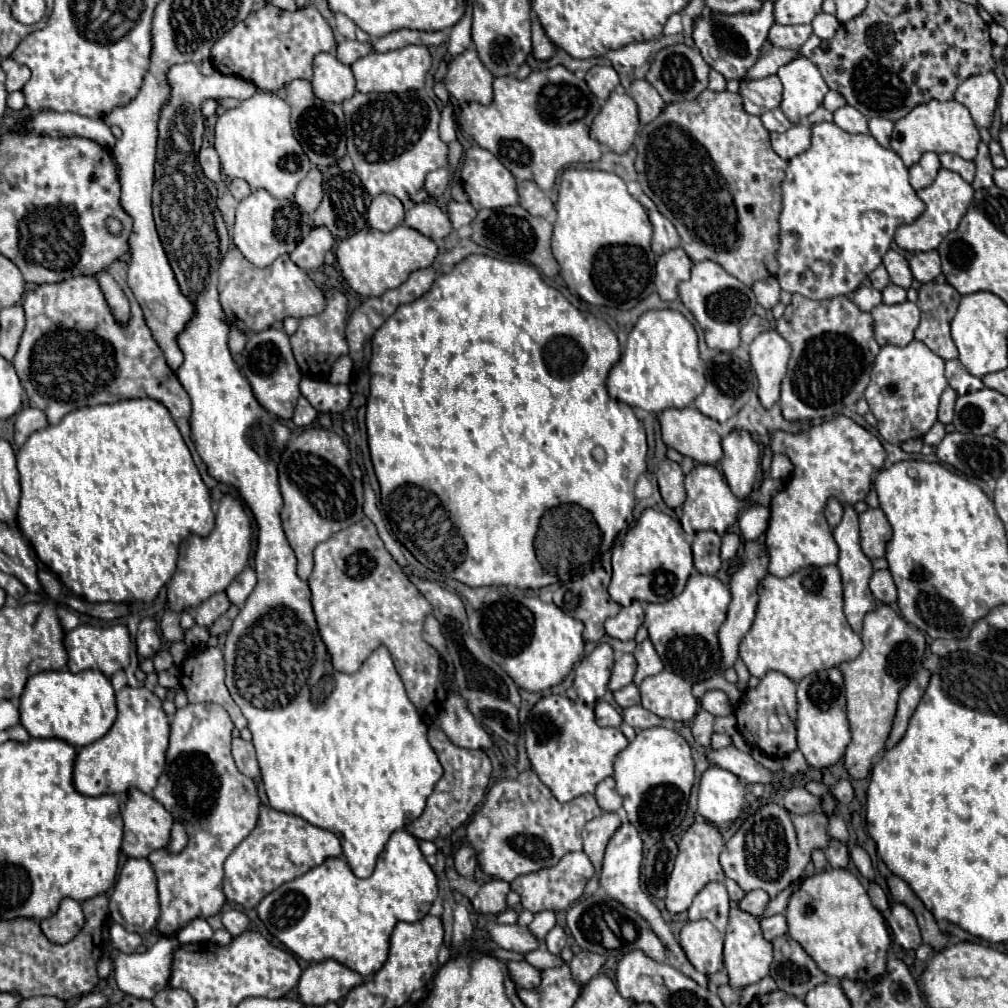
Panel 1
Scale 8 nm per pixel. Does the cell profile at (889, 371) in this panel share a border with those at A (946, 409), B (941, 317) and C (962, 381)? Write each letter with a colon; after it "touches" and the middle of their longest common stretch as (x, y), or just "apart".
A: touches (939, 402)
B: touches (930, 349)
C: touches (944, 374)

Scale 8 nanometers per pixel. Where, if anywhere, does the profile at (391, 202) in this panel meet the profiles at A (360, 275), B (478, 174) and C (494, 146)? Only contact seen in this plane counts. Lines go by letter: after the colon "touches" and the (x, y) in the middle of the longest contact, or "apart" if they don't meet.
A: touches (384, 231)
B: apart
C: apart

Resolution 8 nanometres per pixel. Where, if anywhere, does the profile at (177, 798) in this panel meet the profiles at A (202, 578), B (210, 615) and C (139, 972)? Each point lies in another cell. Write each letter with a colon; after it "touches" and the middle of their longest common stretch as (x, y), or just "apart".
A: apart
B: apart
C: touches (168, 935)

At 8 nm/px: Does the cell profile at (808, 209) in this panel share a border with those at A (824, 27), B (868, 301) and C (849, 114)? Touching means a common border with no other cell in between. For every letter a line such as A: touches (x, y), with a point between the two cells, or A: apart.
A: apart
B: touches (857, 288)
C: touches (846, 131)

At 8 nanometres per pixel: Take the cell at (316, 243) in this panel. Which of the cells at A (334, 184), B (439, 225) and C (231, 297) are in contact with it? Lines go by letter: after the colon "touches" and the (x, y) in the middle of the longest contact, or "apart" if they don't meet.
A: touches (328, 230)
B: apart
C: touches (296, 264)

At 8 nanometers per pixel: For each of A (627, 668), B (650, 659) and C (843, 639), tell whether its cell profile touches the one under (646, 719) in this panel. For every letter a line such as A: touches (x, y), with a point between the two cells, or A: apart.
A: apart
B: apart
C: apart

